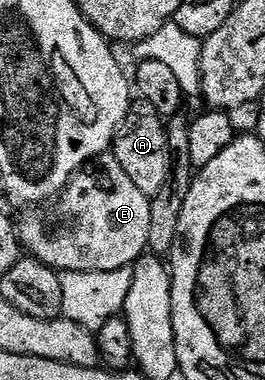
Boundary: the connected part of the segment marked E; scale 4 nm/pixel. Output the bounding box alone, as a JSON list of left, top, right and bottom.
[18,154,151,272]

